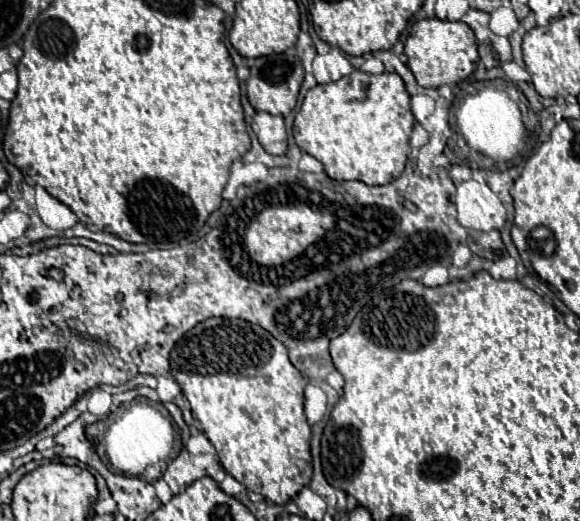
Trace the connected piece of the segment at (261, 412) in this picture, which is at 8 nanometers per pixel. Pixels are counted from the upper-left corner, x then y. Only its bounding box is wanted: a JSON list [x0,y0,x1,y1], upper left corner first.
[170,317,312,505]

